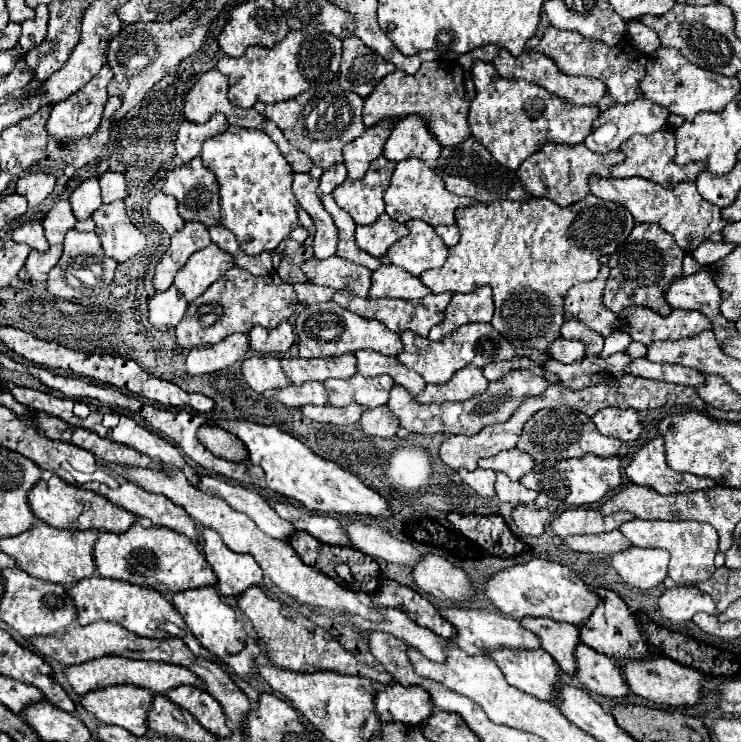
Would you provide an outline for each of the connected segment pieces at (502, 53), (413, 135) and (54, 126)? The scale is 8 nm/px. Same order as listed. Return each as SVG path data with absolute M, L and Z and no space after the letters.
M499 50L499 56L495 56L495 60L491 62L497 72L503 76L503 78L509 78L509 80L525 80L525 82L533 82L533 84L539 84L543 88L547 88L551 94L567 100L567 102L577 102L577 104L591 104L591 102L599 102L603 96L605 96L605 84L601 80L595 80L595 78L581 78L579 80L573 80L571 76L563 74L547 56L539 54L539 52L523 52L521 56L513 58L507 50Z
M417 116L397 120L383 148L383 156L391 162L419 158L429 166L439 158L439 152L441 144L435 140L435 136L431 136L425 122Z
M105 64L101 68L99 74L95 74L81 90L77 90L75 94L71 94L69 98L57 102L51 110L51 116L47 120L47 132L49 136L53 136L57 142L63 142L63 140L79 140L83 136L89 136L97 130L97 126L101 124L101 116L103 116L103 106L107 102L107 86L111 82L111 68Z

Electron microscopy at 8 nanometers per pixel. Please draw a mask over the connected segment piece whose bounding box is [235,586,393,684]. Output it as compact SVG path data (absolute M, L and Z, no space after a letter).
M259 586L247 588L235 600L237 600L237 608L251 620L259 640L263 640L267 660L273 662L275 666L279 666L283 670L293 670L293 672L331 670L331 672L355 674L355 676L367 674L367 676L371 676L373 680L377 680L381 684L391 684L393 682L393 676L385 670L379 672L375 668L363 668L363 664L359 664L355 660L355 656L351 652L347 652L329 632L325 632L315 622L311 622L303 614L295 612L287 604L281 604L281 602L269 598Z

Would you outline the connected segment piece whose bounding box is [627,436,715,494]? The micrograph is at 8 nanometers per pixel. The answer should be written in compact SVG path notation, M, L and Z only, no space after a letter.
M663 436L653 438L647 446L643 446L627 466L627 476L631 482L639 486L649 486L659 494L677 494L677 492L693 492L713 488L715 482L711 478L701 478L693 474L675 472L665 464L665 446Z

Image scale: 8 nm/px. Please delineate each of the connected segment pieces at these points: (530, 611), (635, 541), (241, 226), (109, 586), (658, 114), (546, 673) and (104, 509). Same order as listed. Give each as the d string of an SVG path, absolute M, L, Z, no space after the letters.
M533 558L525 564L513 564L495 572L483 582L483 592L497 610L515 620L525 616L549 616L557 622L569 622L575 626L587 620L599 602L597 594L587 584L583 584L575 572L567 570L563 564L541 558Z
M631 520L625 522L621 528L621 534L631 540L633 546L639 548L663 548L671 556L669 564L669 578L679 586L693 586L697 582L709 580L713 572L717 570L713 564L713 558L717 554L717 532L711 524L703 522L657 522L657 520Z
M229 126L227 132L205 140L201 158L221 186L221 224L235 234L245 254L257 256L275 250L299 226L299 204L291 190L293 168L265 132Z
M91 576L91 578L85 578L85 580L79 580L75 584L71 584L67 588L67 594L71 594L71 600L75 600L75 610L77 610L77 620L81 626L87 626L91 622L97 622L97 620L107 620L107 622L117 622L121 624L123 628L135 632L137 636L145 636L145 638L163 638L165 632L153 632L147 628L147 624L151 620L169 620L173 624L177 624L187 636L185 636L185 644L193 650L195 656L201 656L201 658L209 658L213 660L215 656L205 650L189 632L185 620L177 614L177 610L173 608L173 604L157 590L153 588L145 588L145 586L133 586L129 582L123 582L123 580L113 580L113 578L101 578L101 576Z
M639 98L629 104L615 104L597 116L597 120L591 126L591 134L585 138L585 146L593 152L603 152L603 154L613 152L633 134L653 134L653 132L665 128L667 116L669 116L667 108L663 108L661 104L655 104L647 98Z
M495 648L495 652L487 652L501 672L507 678L507 684L539 698L551 702L555 698L555 690L561 682L559 666L547 652L527 652L525 648Z
M51 476L47 482L39 480L31 492L29 492L29 506L33 510L33 514L47 522L49 526L55 528L67 528L67 530L89 530L89 528L97 528L97 530L105 530L105 532L115 532L121 534L125 532L133 522L137 522L137 516L115 506L113 502L109 502L105 496L77 488L73 484L67 484L65 480L61 480L59 476Z

